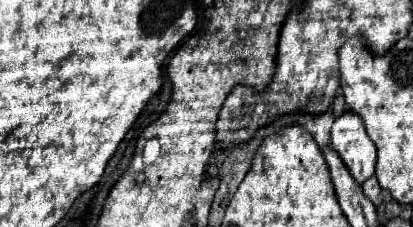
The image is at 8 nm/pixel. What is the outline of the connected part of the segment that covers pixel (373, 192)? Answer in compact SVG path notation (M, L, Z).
M370 177L368 181L364 181L362 187L364 187L364 195L366 195L374 205L380 205L380 203L382 203L382 189L380 189L376 177Z

